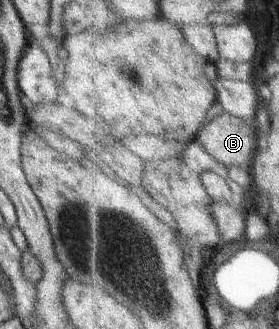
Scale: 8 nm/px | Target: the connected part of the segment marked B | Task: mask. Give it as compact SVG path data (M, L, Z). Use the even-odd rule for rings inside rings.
M222 110L212 115L201 129L197 141L207 153L227 167L232 165L249 167L257 151L255 127Z

